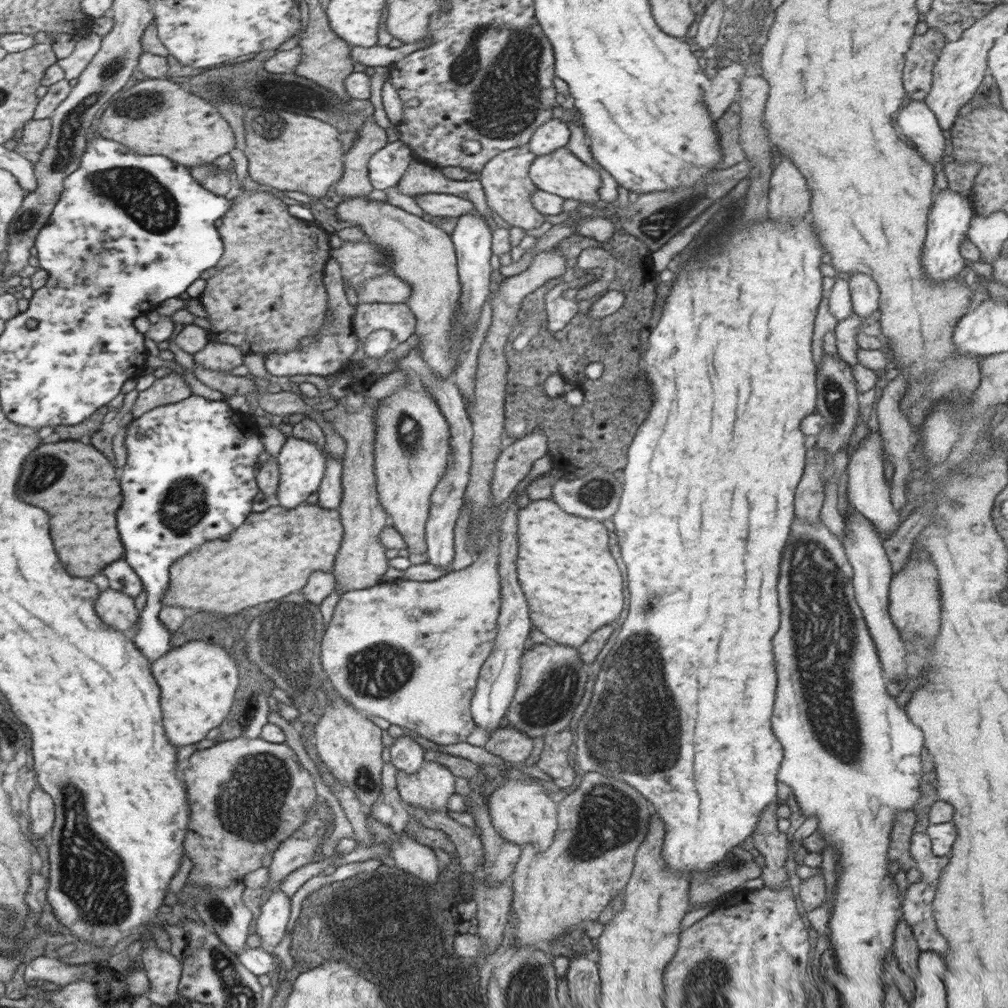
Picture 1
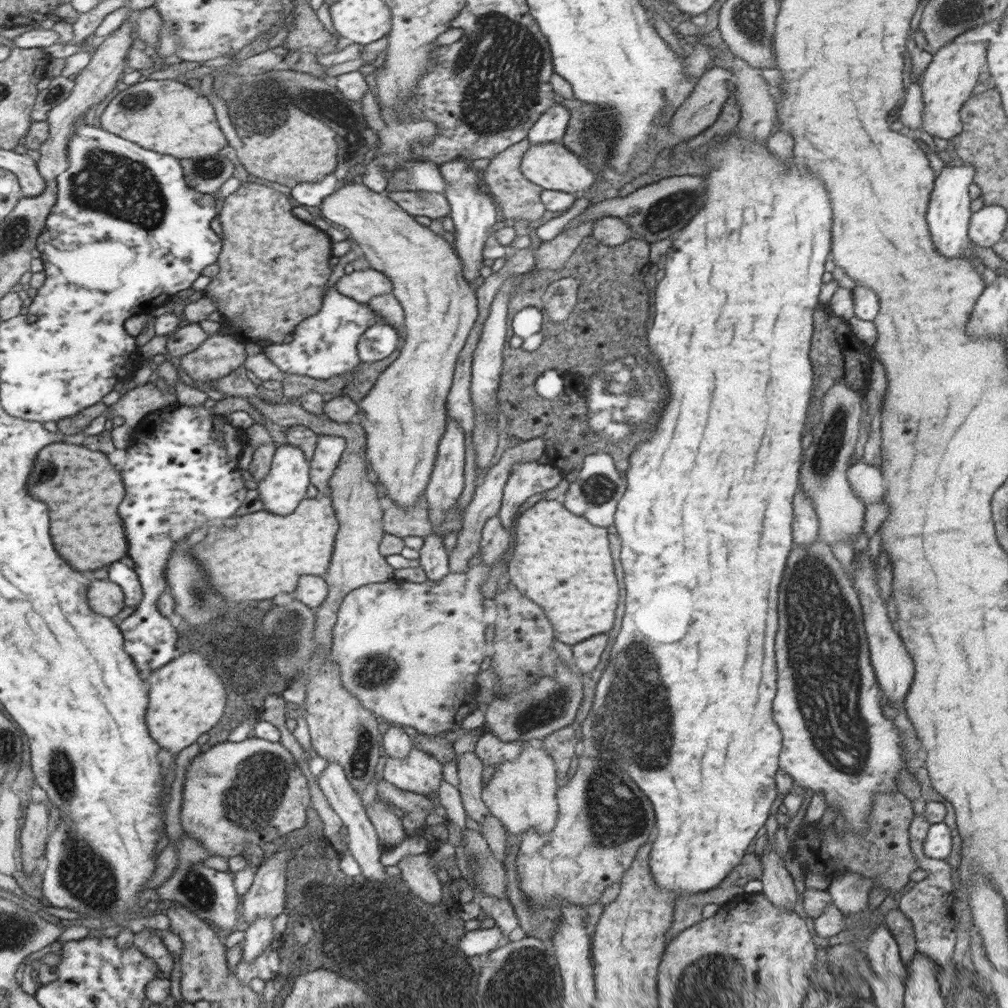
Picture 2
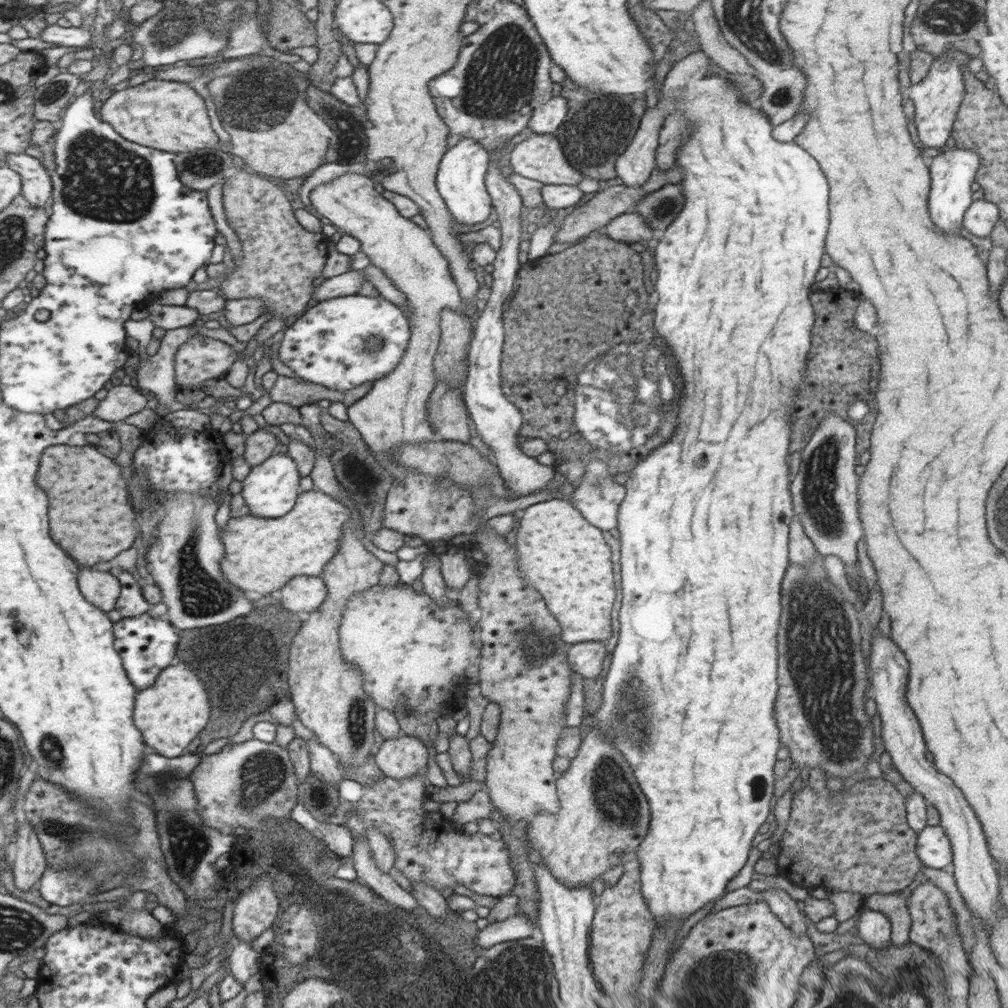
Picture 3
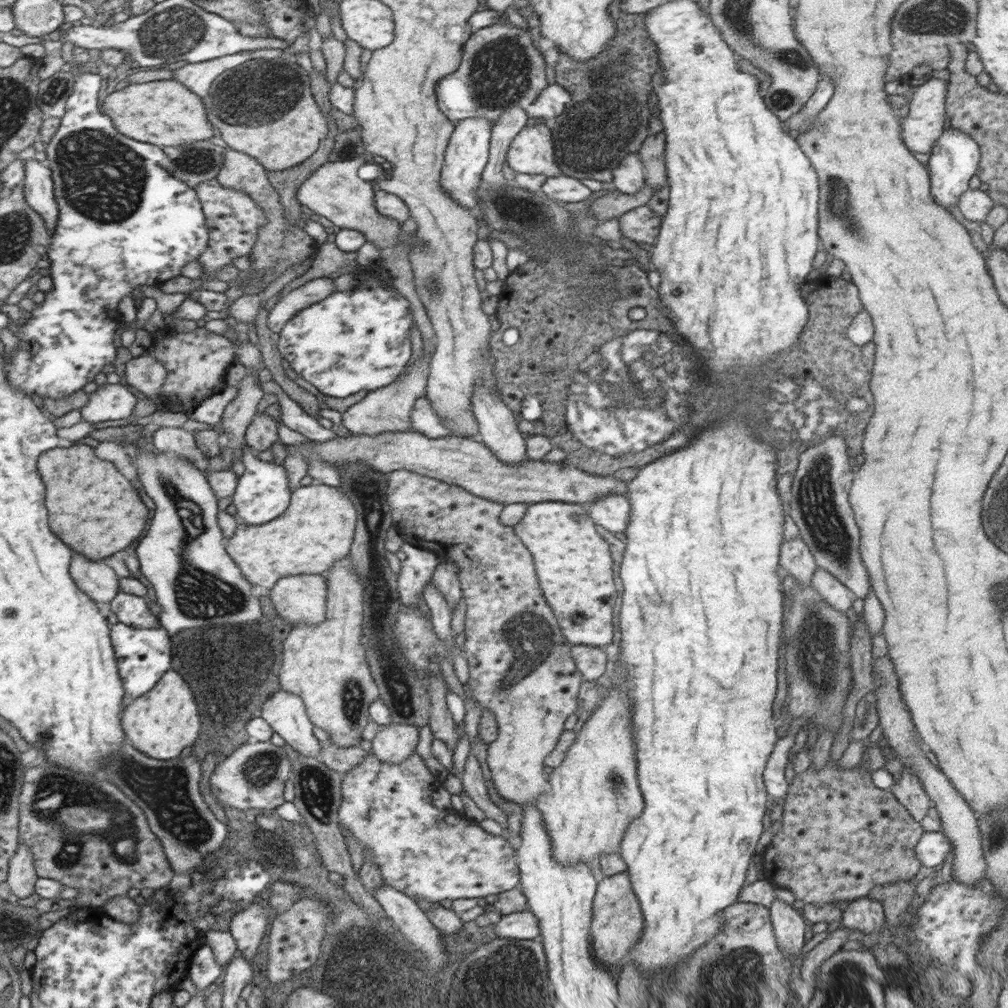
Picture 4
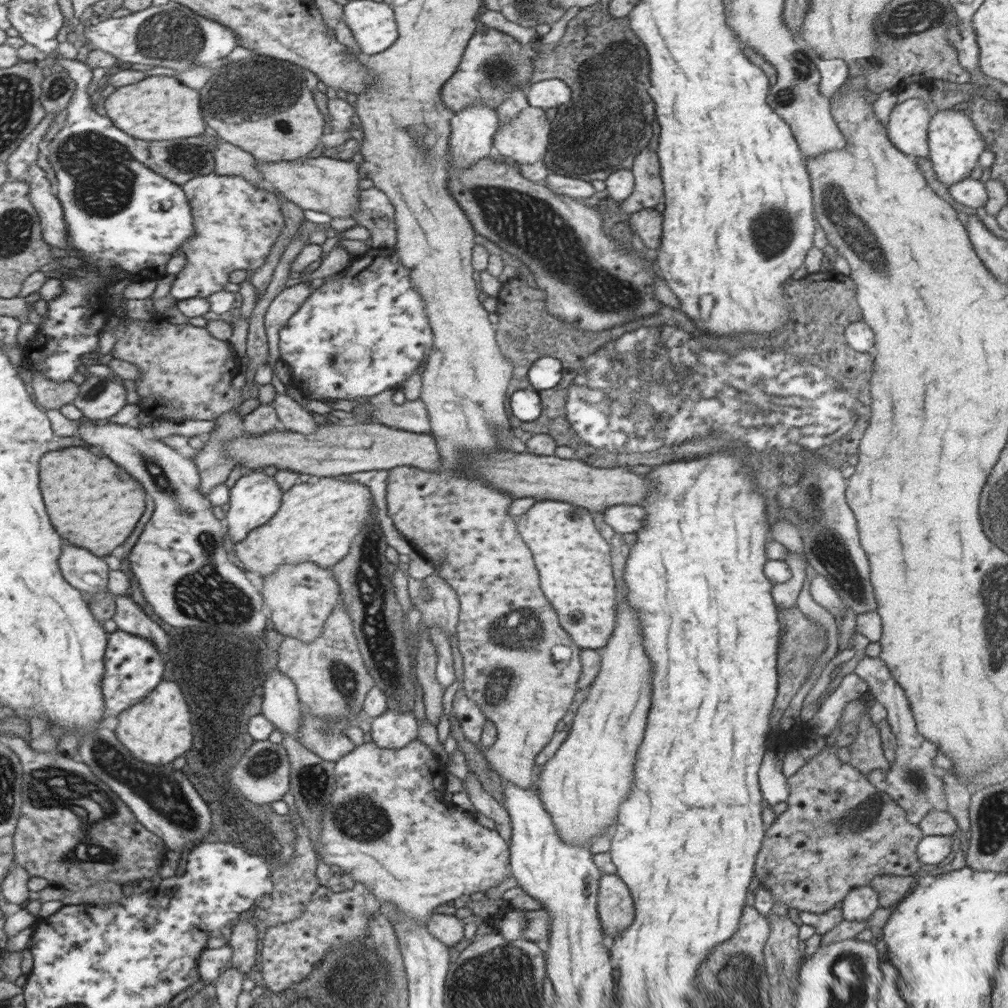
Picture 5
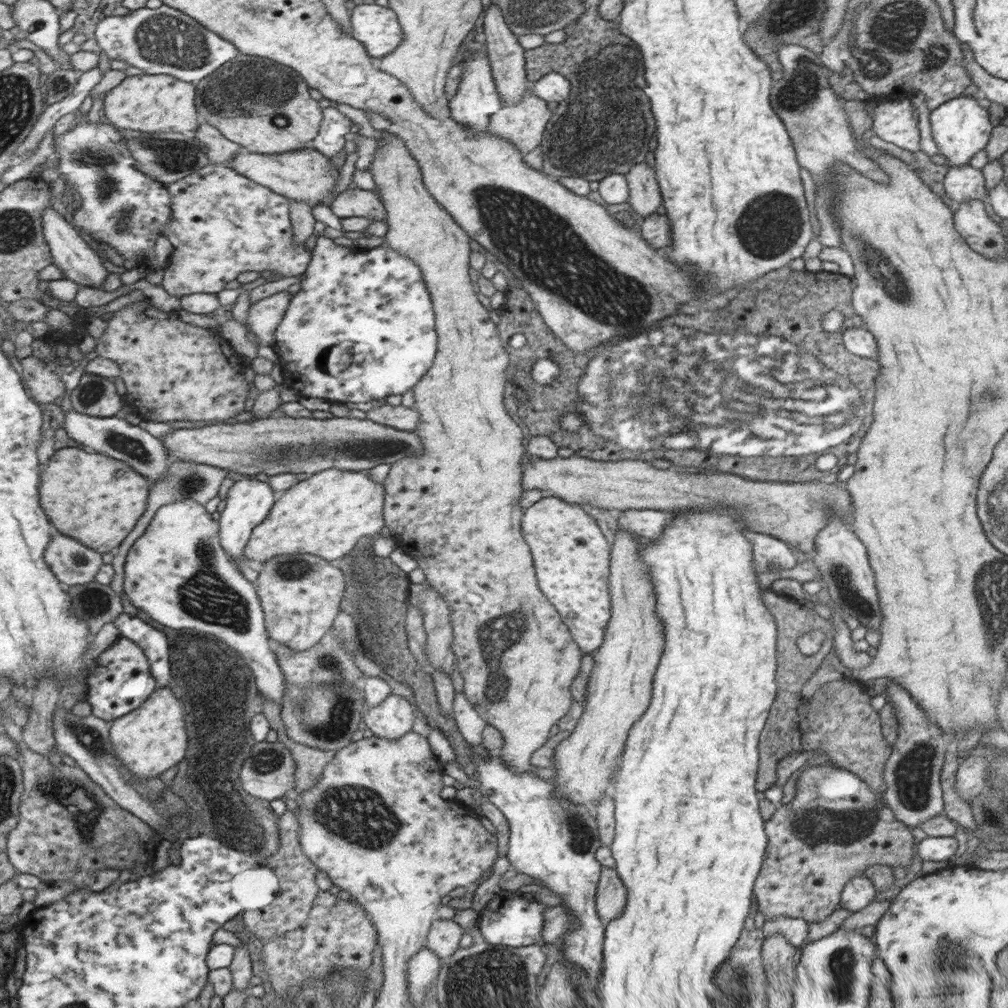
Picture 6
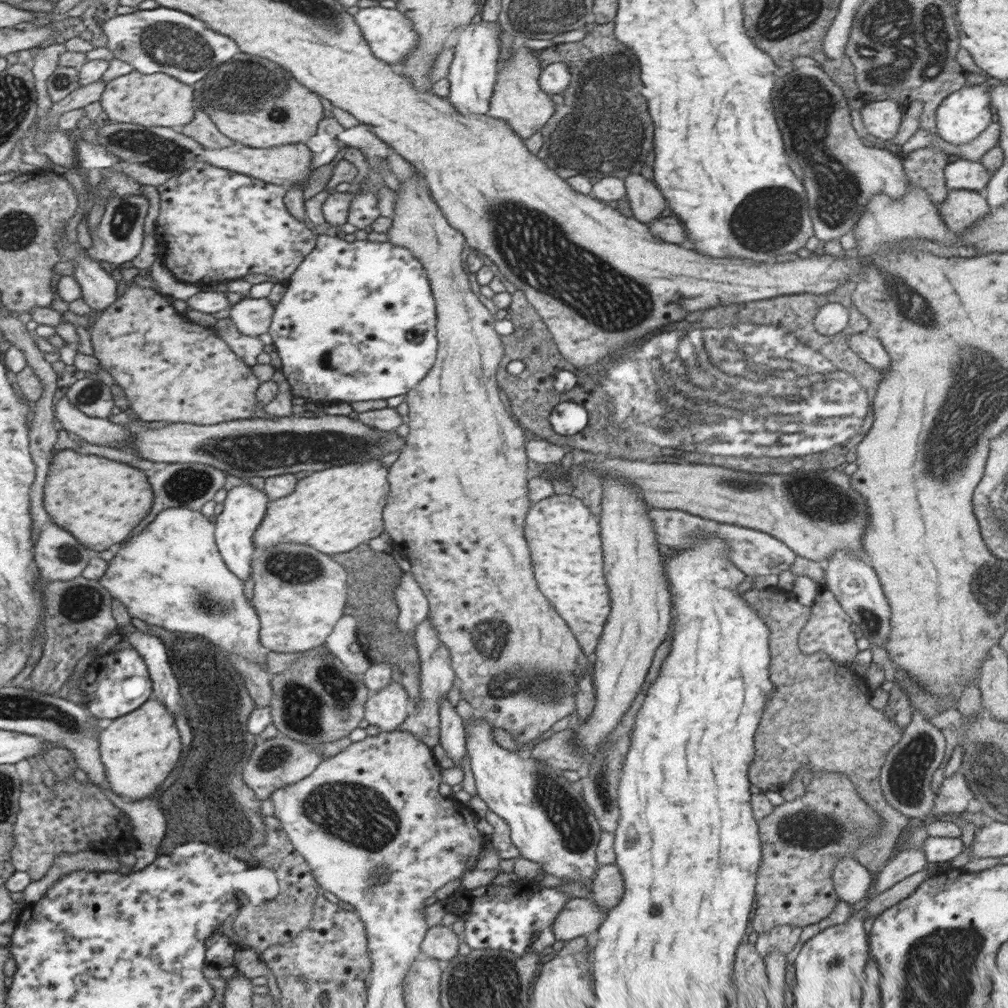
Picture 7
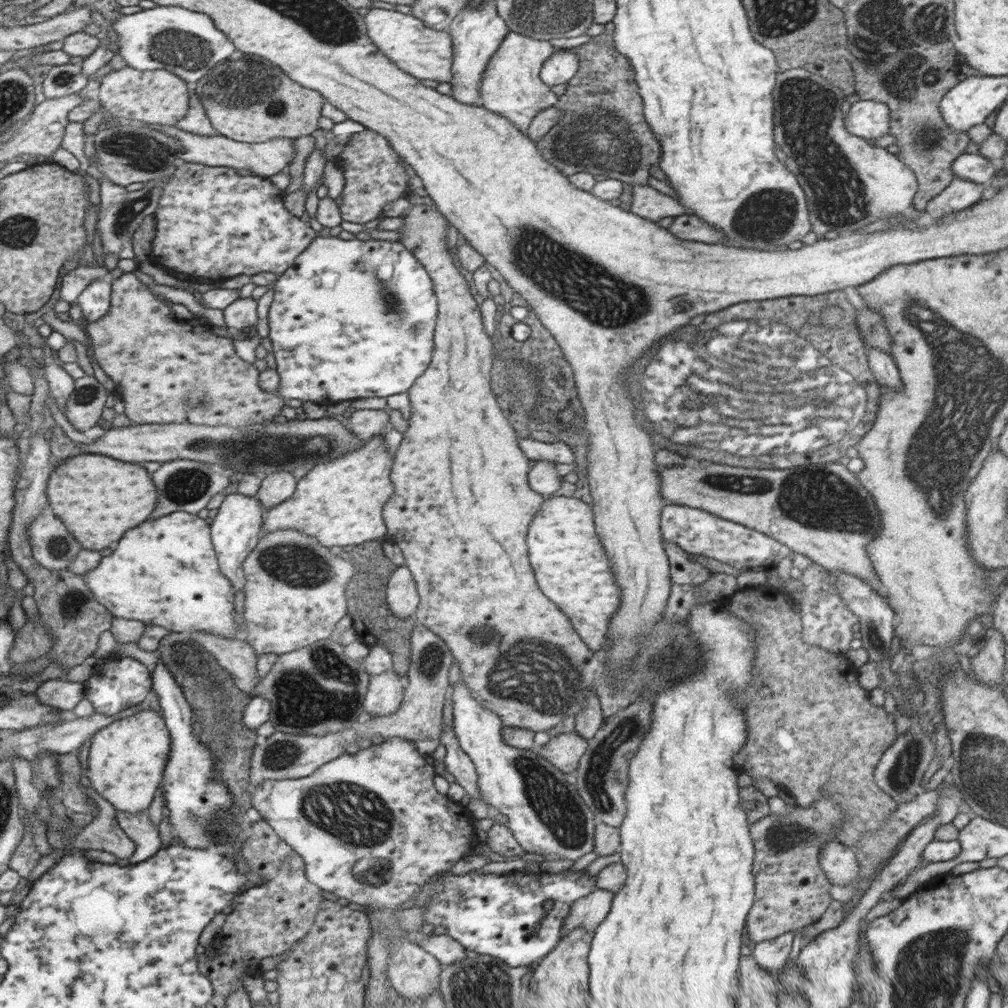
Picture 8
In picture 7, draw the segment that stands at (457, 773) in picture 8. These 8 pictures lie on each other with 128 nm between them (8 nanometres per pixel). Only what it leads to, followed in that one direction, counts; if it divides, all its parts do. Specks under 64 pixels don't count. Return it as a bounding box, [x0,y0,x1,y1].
[439,694,467,770]

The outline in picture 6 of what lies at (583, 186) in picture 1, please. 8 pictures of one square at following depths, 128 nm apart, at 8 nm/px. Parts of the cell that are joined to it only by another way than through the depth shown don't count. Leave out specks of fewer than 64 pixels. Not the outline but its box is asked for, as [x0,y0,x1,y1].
[488,82,553,155]

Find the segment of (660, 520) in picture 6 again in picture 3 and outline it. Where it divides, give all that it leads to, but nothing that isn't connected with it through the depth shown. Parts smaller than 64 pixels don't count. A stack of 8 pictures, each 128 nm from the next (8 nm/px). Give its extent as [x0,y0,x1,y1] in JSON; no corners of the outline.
[569,460,625,530]

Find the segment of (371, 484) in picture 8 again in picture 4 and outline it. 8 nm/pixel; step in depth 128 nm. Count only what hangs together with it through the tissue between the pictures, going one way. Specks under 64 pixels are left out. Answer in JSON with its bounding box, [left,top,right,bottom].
[227,482,356,589]

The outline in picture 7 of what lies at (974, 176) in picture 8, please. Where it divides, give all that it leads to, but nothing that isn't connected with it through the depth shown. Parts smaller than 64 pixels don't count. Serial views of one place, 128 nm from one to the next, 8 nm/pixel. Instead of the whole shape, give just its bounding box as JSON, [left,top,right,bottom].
[943,158,994,190]

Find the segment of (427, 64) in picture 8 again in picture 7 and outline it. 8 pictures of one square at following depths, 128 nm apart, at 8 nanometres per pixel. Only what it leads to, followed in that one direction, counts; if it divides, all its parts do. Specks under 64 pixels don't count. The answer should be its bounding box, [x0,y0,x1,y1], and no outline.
[354,5,419,66]

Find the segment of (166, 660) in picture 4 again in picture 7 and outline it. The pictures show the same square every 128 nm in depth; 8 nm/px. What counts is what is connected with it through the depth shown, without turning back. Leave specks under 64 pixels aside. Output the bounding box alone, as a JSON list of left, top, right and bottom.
[78,647,153,719]

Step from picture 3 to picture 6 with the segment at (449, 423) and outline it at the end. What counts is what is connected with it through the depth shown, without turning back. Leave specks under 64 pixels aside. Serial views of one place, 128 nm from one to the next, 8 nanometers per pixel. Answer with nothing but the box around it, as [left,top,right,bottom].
[367,406,421,431]

